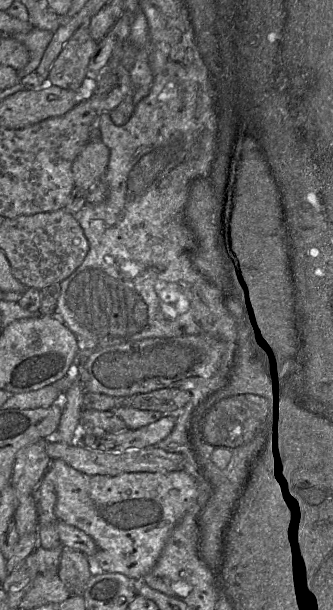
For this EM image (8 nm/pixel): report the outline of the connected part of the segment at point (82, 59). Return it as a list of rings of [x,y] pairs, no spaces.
[[[84,22],[64,45],[50,69],[48,84],[72,91],[80,89],[98,43],[90,35],[89,24]]]

